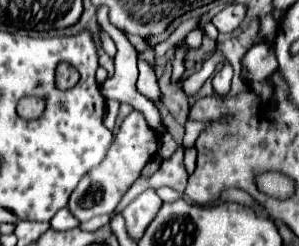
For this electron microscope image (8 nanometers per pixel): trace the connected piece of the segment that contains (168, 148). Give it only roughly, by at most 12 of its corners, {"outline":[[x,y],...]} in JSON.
{"outline":[[171,134],[161,136],[159,154],[171,158],[181,144]]}

